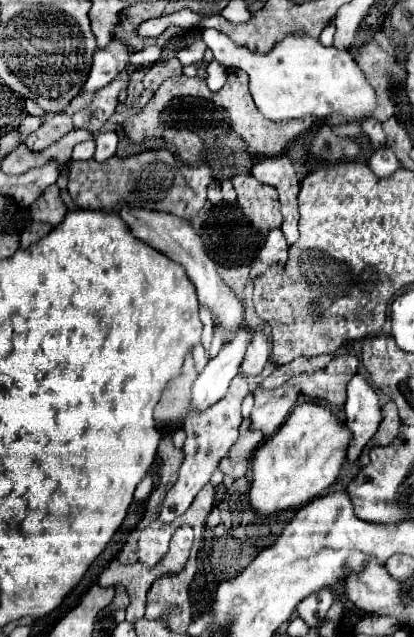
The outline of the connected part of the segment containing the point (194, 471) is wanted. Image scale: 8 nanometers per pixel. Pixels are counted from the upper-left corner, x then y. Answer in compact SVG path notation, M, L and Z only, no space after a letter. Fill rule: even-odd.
M236 375L230 383L230 389L226 393L226 397L222 401L218 401L216 405L208 407L204 413L192 413L186 421L184 421L184 431L186 431L186 443L184 443L184 453L186 459L180 467L178 473L178 481L174 483L174 487L168 491L164 503L162 503L162 511L160 511L160 521L164 523L172 523L176 517L180 517L194 501L194 497L198 495L198 491L210 481L212 473L216 471L220 459L224 459L224 455L228 455L232 443L238 439L238 427L242 423L242 413L240 413L240 405L242 399L250 393L250 387L246 383L244 375Z

